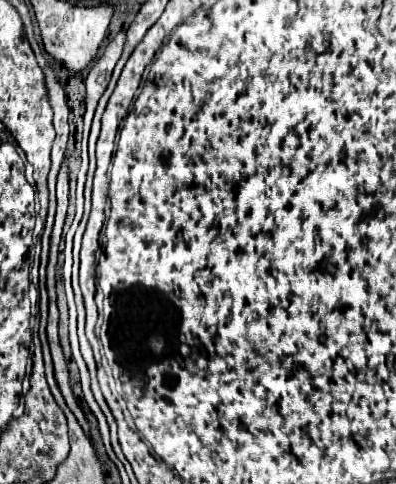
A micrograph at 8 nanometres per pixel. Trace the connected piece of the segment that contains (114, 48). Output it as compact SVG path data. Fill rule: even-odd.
M119 32L107 46L105 54L95 62L95 66L89 70L89 76L87 76L87 98L85 98L85 104L87 104L87 114L91 116L95 112L95 106L101 98L101 94L105 92L109 80L111 80L111 72L121 56L121 50L123 50L123 42L125 42L125 32Z

